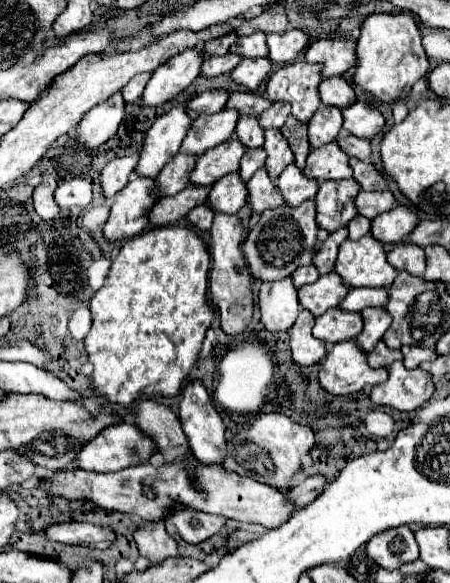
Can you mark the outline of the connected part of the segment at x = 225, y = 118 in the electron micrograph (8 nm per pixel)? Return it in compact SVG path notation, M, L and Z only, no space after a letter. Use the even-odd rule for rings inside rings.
M223 109L215 115L199 115L187 137L183 139L181 151L203 155L209 147L215 147L227 141L235 133L235 123L239 121L239 113L235 109Z

